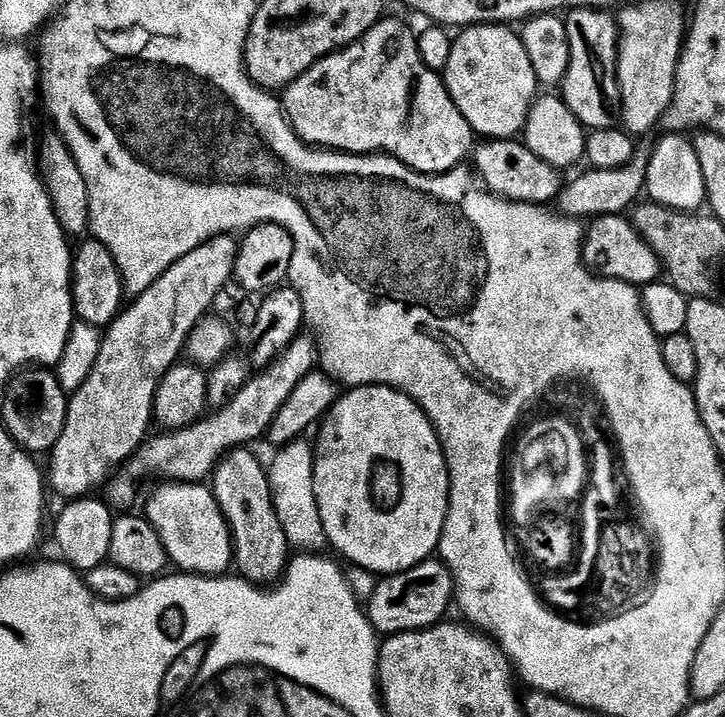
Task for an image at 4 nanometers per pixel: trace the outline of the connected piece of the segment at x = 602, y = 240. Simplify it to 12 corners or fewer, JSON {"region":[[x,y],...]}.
{"region":[[597,216],[582,259],[606,280],[643,286],[660,260],[631,219]]}

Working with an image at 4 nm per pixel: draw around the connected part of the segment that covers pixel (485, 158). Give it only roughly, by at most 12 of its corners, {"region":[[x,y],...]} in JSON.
{"region":[[515,139],[476,148],[474,172],[493,196],[551,205],[561,173]]}

